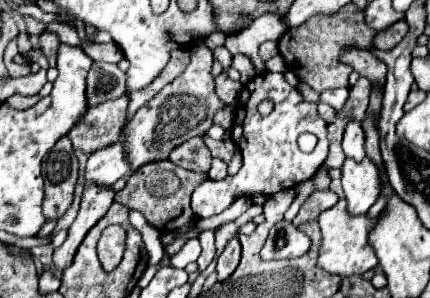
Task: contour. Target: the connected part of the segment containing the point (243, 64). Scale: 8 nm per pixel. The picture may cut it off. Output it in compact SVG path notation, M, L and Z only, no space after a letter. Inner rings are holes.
M236 55L234 61L232 61L232 67L234 69L240 69L240 81L242 83L248 83L256 73L254 73L254 67L252 67L252 61L248 57L242 57L242 55Z

